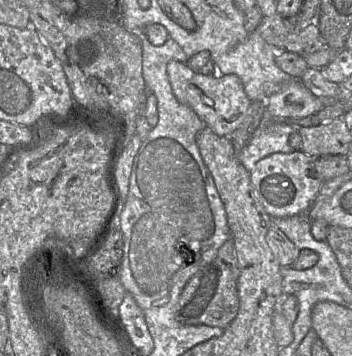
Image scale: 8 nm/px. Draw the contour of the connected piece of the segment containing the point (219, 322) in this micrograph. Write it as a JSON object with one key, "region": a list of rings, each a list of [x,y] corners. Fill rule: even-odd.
{"region":[[[231,237],[220,247],[216,258],[200,269],[186,284],[179,298],[176,319],[183,325],[207,325],[225,329],[238,314],[238,277],[238,259]]]}

